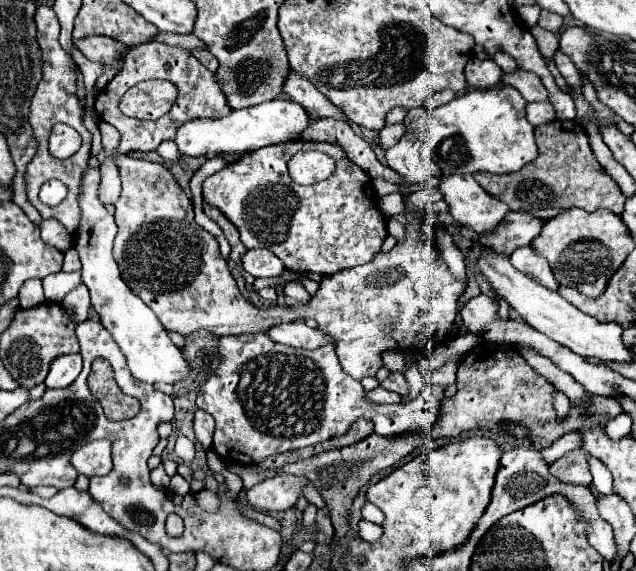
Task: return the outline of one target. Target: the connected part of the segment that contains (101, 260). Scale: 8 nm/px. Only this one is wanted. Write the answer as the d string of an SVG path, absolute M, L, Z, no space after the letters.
M90 169L86 177L82 179L82 195L80 195L82 221L74 241L74 249L78 251L78 257L82 263L82 281L90 289L92 307L100 315L100 323L118 343L120 351L126 357L130 373L138 381L144 381L150 385L158 381L164 381L164 383L184 381L190 369L186 359L182 357L182 351L170 341L168 333L164 331L162 323L152 313L152 309L144 305L144 301L136 297L120 277L120 269L112 257L112 241L116 237L116 223L114 223L114 217L98 201L100 181L101 175L96 169Z

